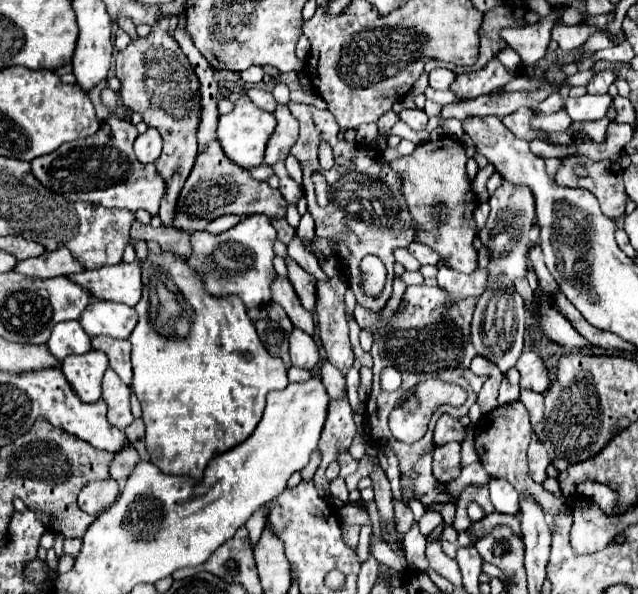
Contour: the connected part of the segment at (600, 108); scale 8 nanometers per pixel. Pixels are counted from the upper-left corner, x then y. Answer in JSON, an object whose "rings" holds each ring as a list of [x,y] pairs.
{"rings":[[[582,95],[578,99],[568,97],[566,111],[572,121],[596,121],[602,119],[612,105],[610,95]]]}

